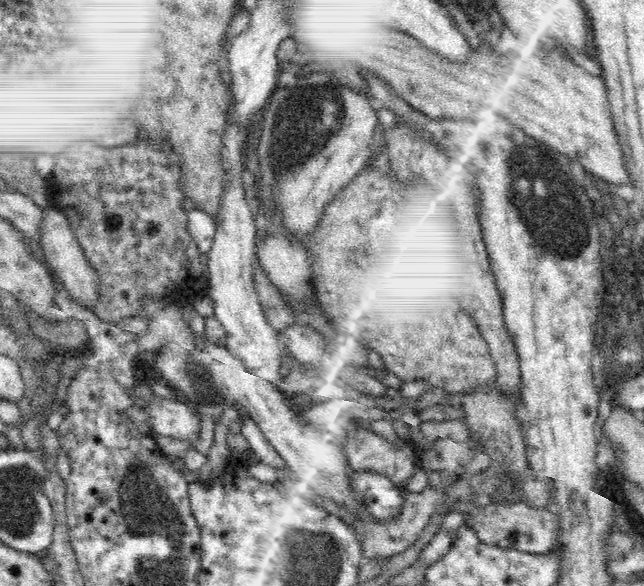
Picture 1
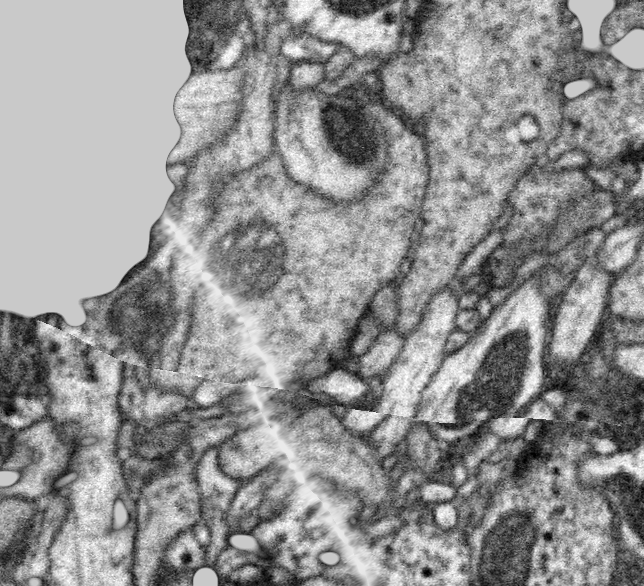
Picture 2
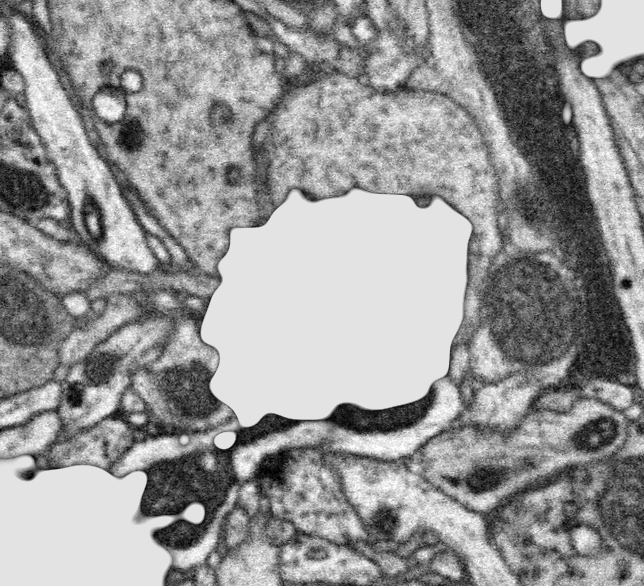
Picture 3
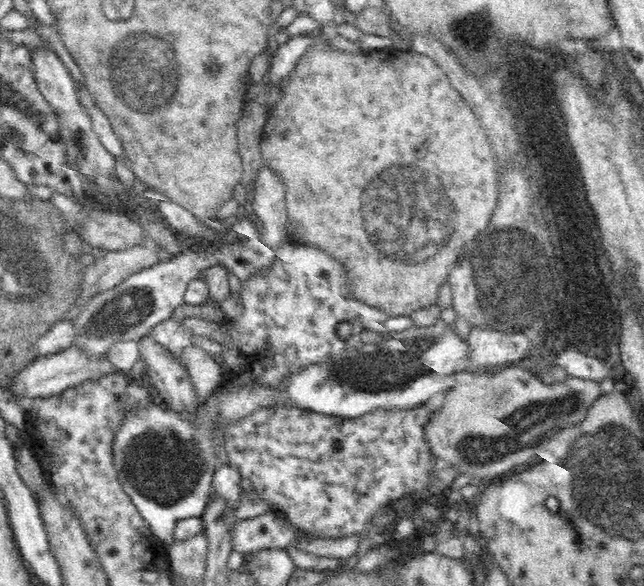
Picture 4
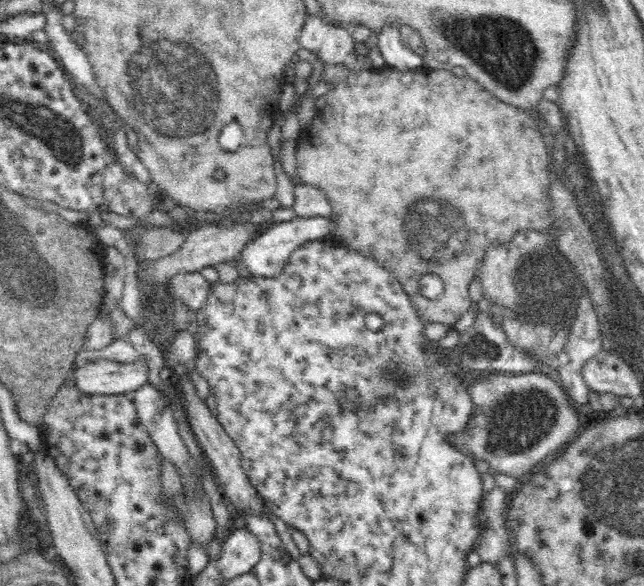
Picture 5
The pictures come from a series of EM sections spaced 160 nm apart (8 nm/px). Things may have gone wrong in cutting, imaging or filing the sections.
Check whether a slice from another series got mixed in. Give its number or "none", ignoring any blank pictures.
none

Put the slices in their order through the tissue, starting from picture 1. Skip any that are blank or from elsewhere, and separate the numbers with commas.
1, 2, 3, 4, 5

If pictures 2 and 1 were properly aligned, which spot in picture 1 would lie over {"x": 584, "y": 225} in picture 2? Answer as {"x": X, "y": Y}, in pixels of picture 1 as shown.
{"x": 84, "y": 202}

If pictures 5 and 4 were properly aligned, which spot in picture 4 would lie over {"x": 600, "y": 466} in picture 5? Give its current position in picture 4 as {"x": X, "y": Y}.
{"x": 568, "y": 453}

